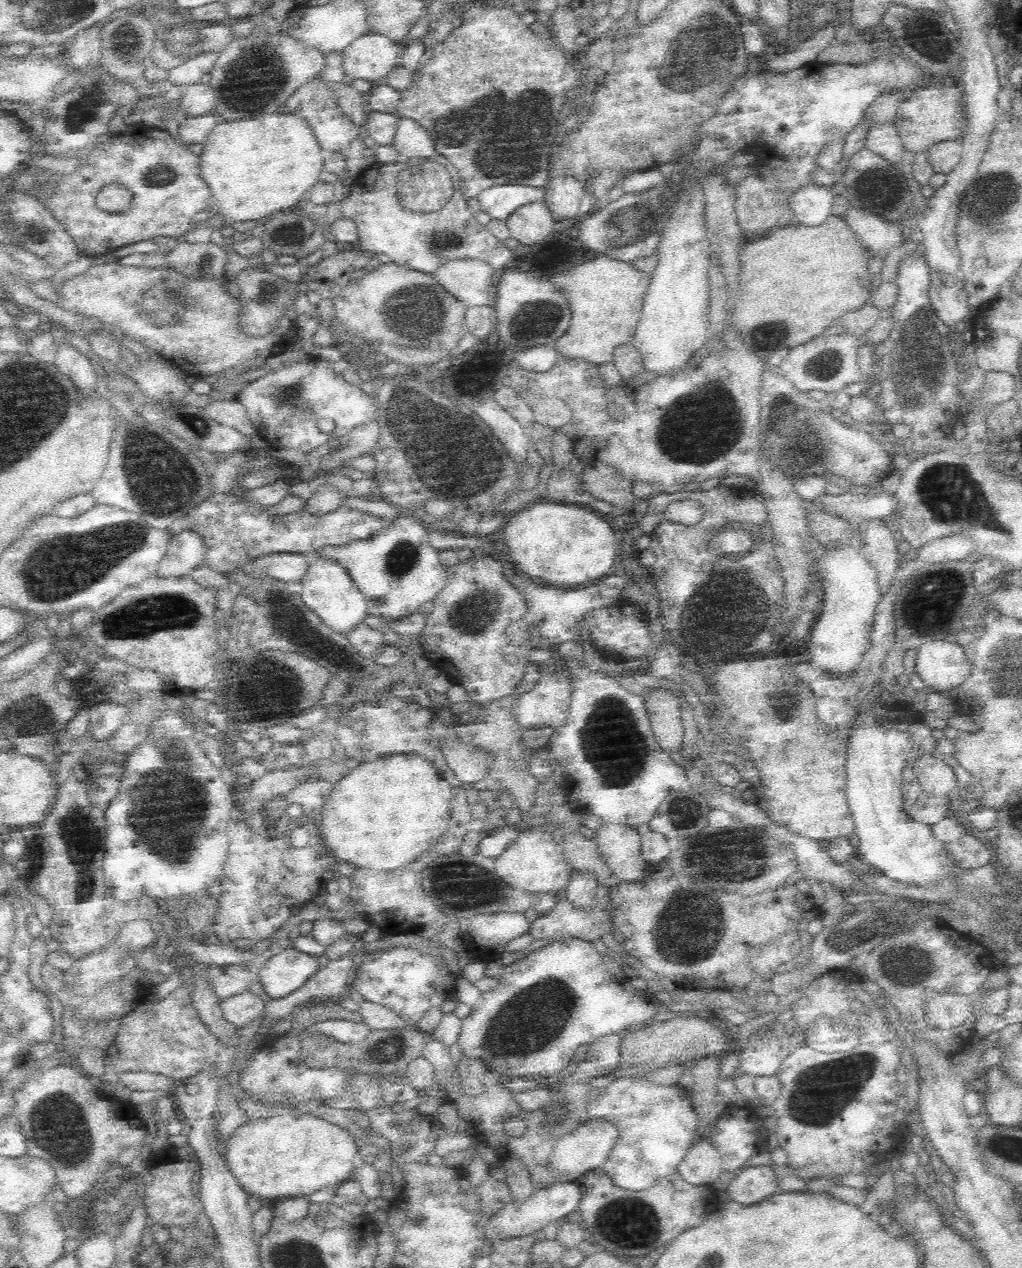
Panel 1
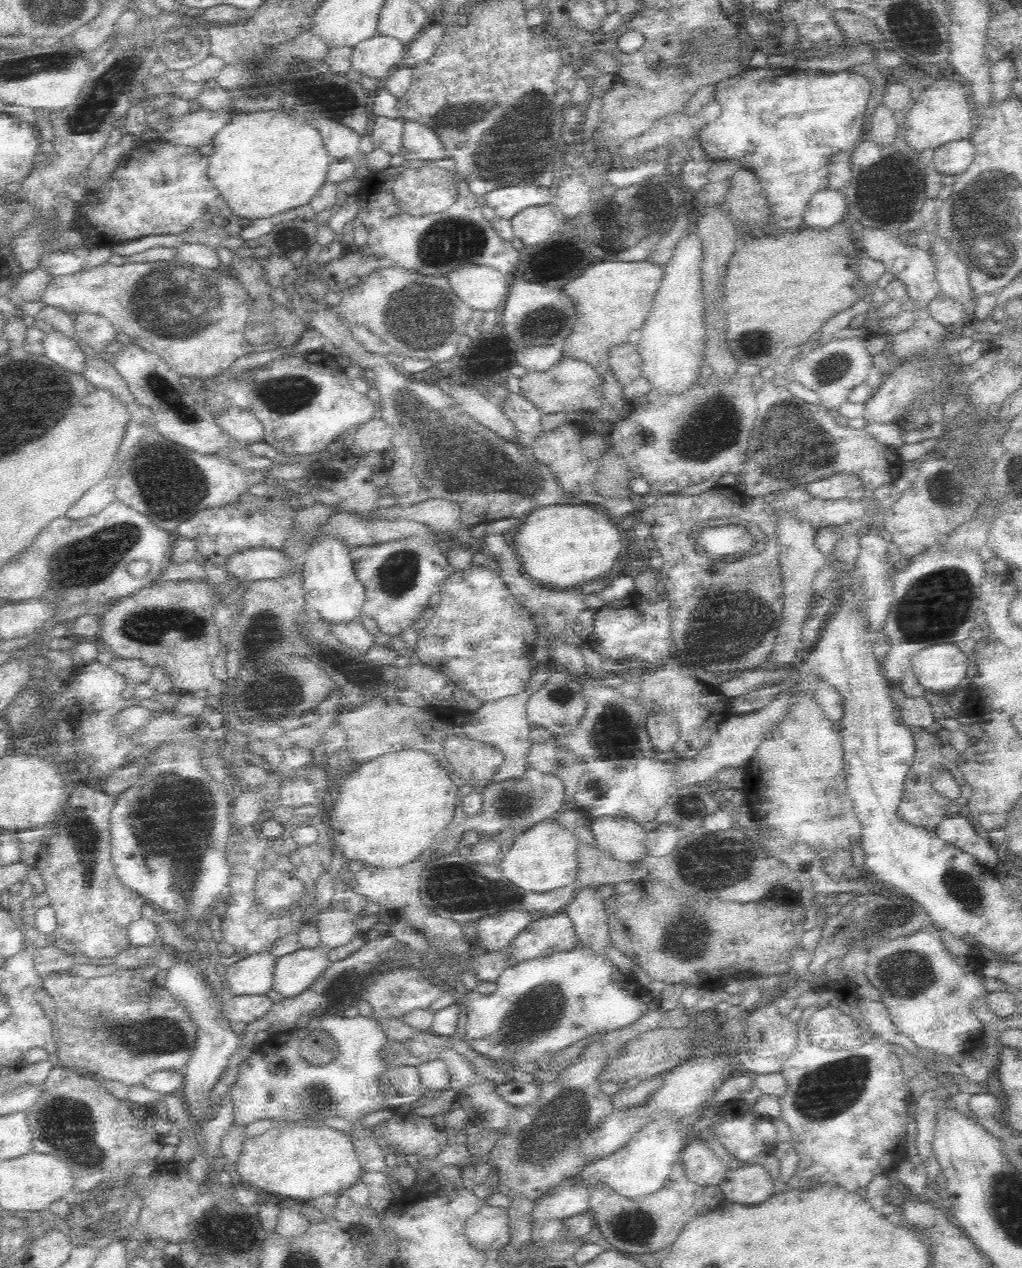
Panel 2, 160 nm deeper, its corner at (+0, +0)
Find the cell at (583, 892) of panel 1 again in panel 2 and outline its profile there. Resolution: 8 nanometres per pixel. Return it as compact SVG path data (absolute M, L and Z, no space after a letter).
M579 887L574 894L574 898L566 904L564 912L573 922L579 945L590 946L596 954L603 954L604 949L610 945L609 928L607 921L607 911L605 908L605 899L600 895L596 888Z

